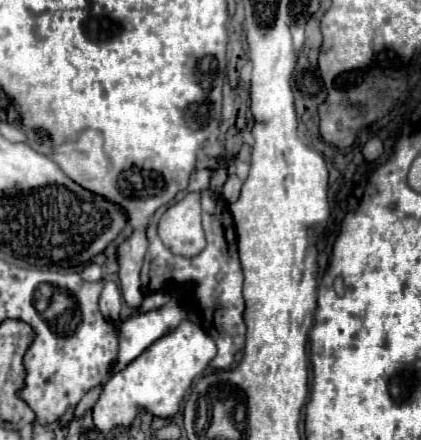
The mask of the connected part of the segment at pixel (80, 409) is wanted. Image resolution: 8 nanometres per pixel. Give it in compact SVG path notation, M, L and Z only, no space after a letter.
M103 383L101 385L97 385L97 387L93 387L93 391L89 391L79 403L77 403L77 409L75 409L75 417L81 417L87 409L91 409L93 405L95 405L95 401L99 399L99 395L101 395L101 391L103 391Z

